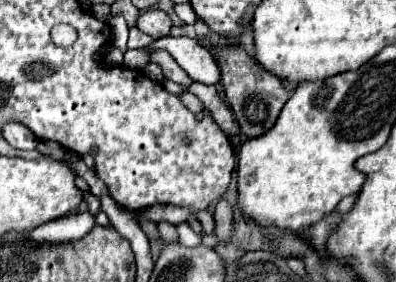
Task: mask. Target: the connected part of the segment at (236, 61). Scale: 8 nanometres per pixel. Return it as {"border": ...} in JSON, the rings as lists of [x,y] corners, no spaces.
{"border":[[[238,46],[224,48],[220,52],[218,64],[220,64],[220,70],[222,70],[222,84],[224,84],[226,98],[232,106],[232,112],[234,112],[238,124],[240,124],[242,134],[246,138],[256,138],[256,136],[266,134],[276,124],[276,118],[278,118],[282,106],[286,104],[286,100],[290,98],[290,92],[282,88],[278,76],[262,70]]]}

